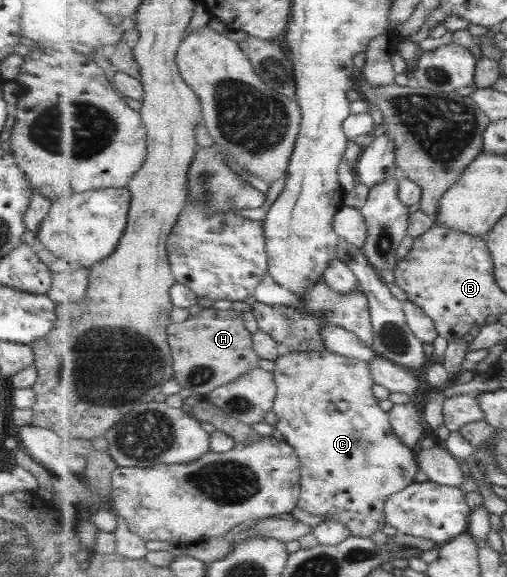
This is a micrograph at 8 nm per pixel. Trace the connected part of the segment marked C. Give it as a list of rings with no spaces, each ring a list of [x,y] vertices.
[[[286,351],[275,365],[273,373],[278,391],[273,412],[278,421],[274,427],[285,441],[295,446],[302,462],[301,492],[296,507],[343,523],[352,531],[352,536],[369,538],[387,523],[384,508],[389,497],[414,483],[421,469],[417,450],[398,437],[389,413],[378,405],[372,393],[375,378],[367,361],[330,351]]]

